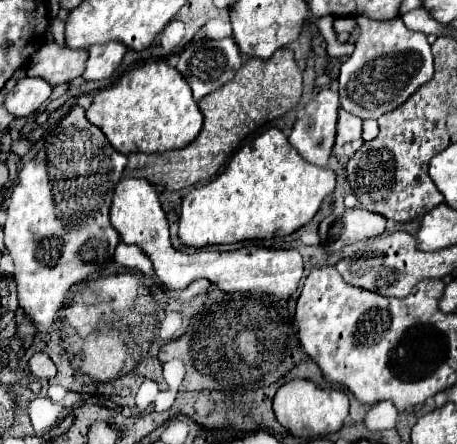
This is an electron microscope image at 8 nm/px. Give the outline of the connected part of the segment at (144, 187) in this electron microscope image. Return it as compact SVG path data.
M121 179L111 201L111 223L127 245L139 245L153 261L155 273L167 291L185 289L193 279L205 277L225 293L263 291L277 297L291 297L303 277L303 257L295 249L267 249L247 245L235 251L205 251L183 253L173 249L169 241L169 225L161 209L155 187L147 179Z

